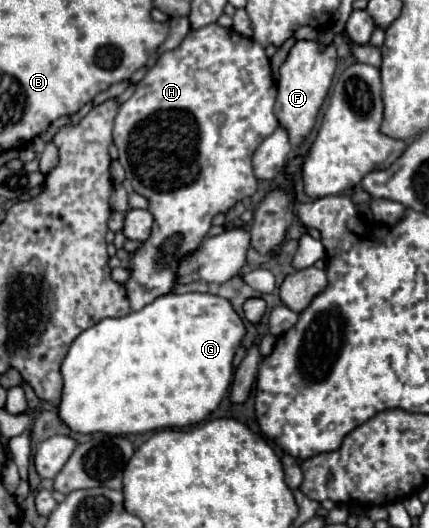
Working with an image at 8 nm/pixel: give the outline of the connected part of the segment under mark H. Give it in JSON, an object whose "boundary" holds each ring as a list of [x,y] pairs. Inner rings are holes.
{"boundary":[[[212,23],[190,31],[176,49],[162,53],[156,65],[136,85],[134,95],[120,105],[114,121],[114,145],[120,153],[118,161],[134,191],[150,201],[148,211],[154,215],[150,239],[142,243],[128,263],[132,277],[124,287],[132,311],[146,307],[160,295],[172,293],[178,261],[202,245],[212,217],[226,213],[238,201],[256,193],[258,179],[252,173],[252,155],[256,147],[278,129],[272,111],[274,101],[276,83],[264,47],[250,37],[238,35],[234,29]],[[218,115],[224,115],[224,121],[220,121]]]}

